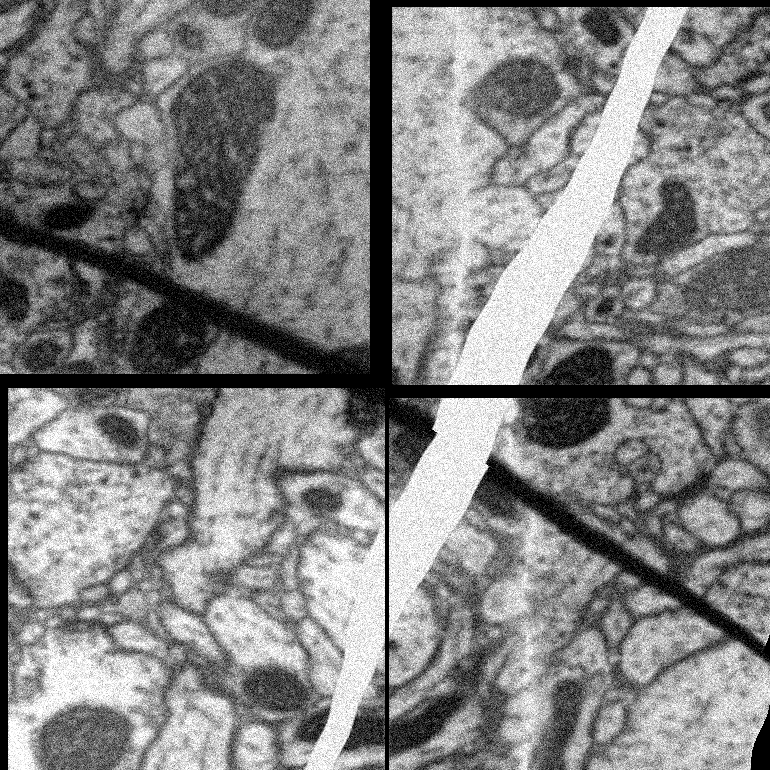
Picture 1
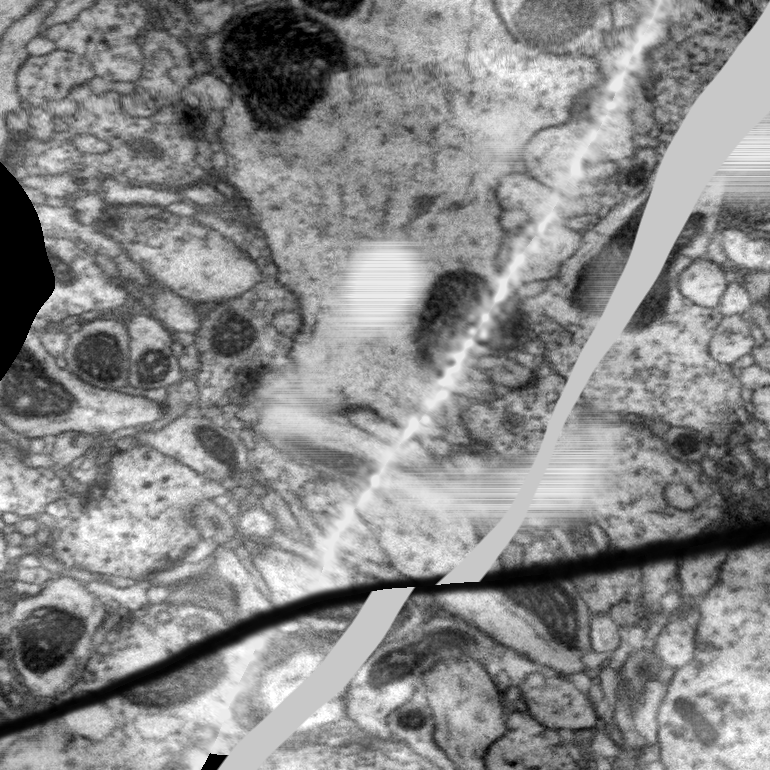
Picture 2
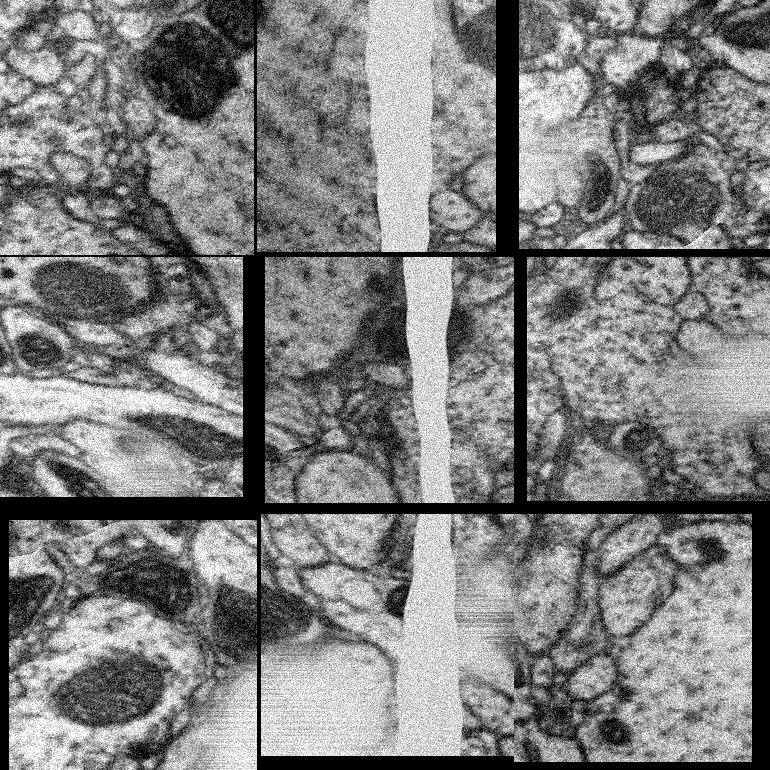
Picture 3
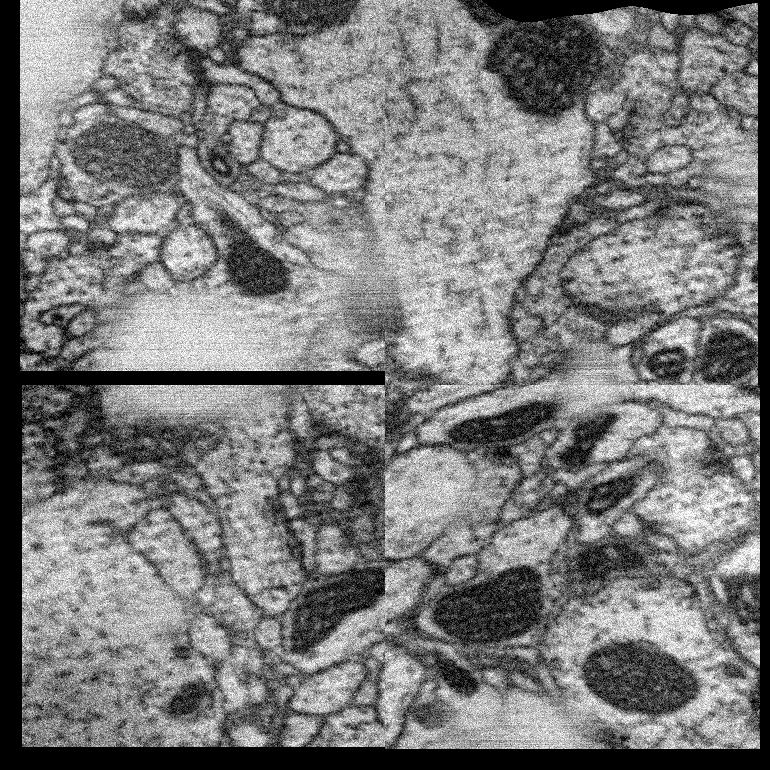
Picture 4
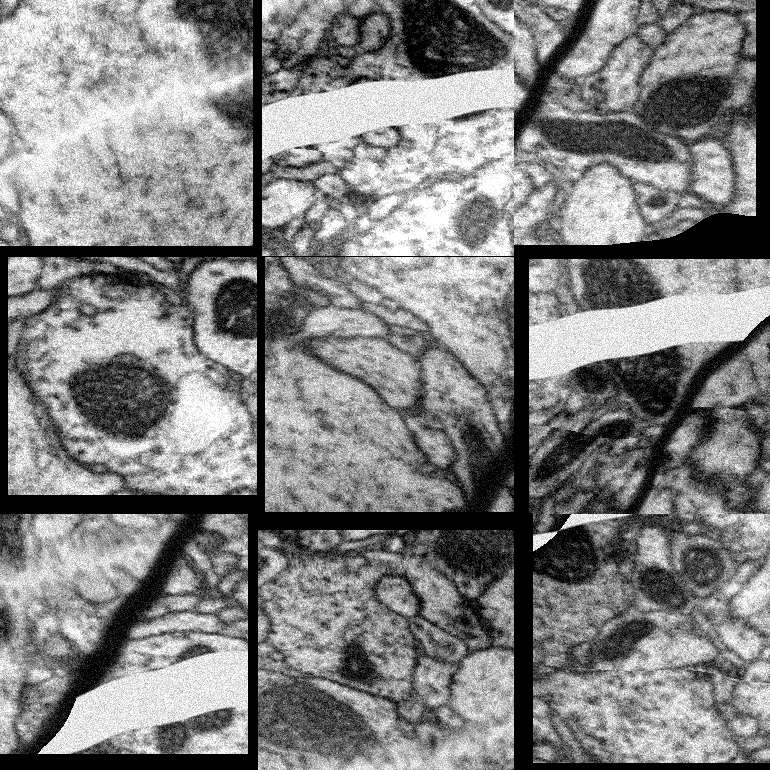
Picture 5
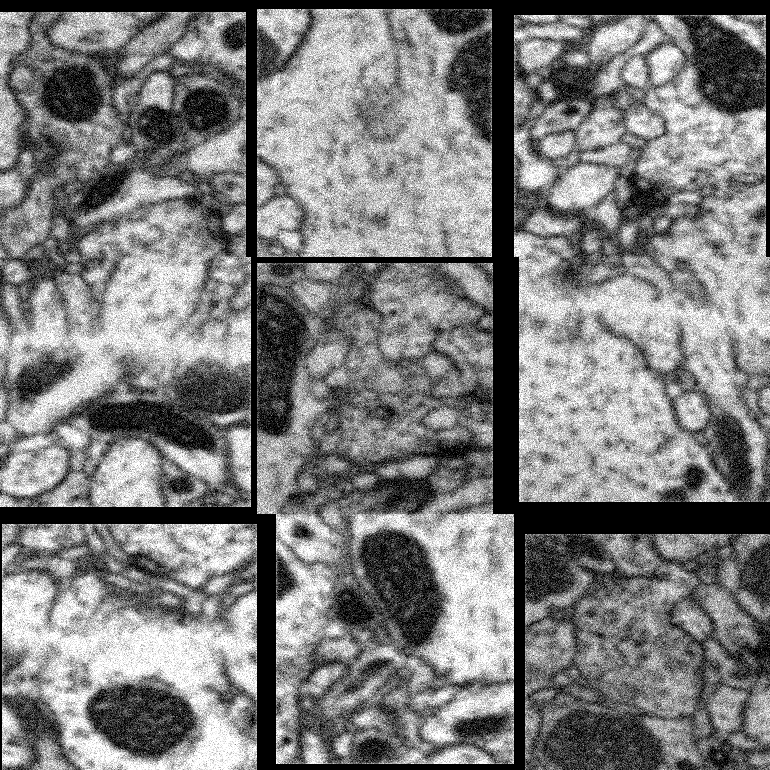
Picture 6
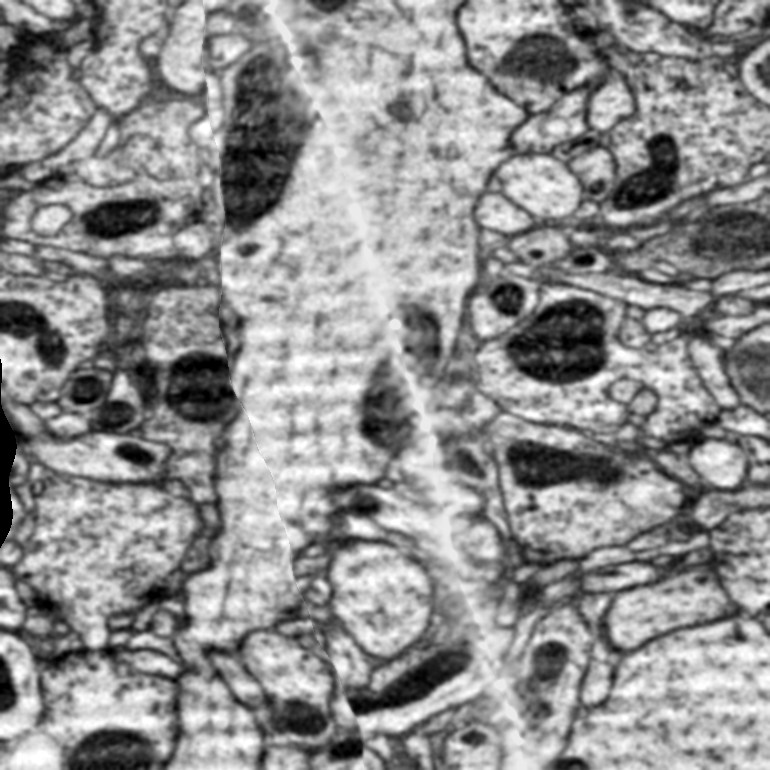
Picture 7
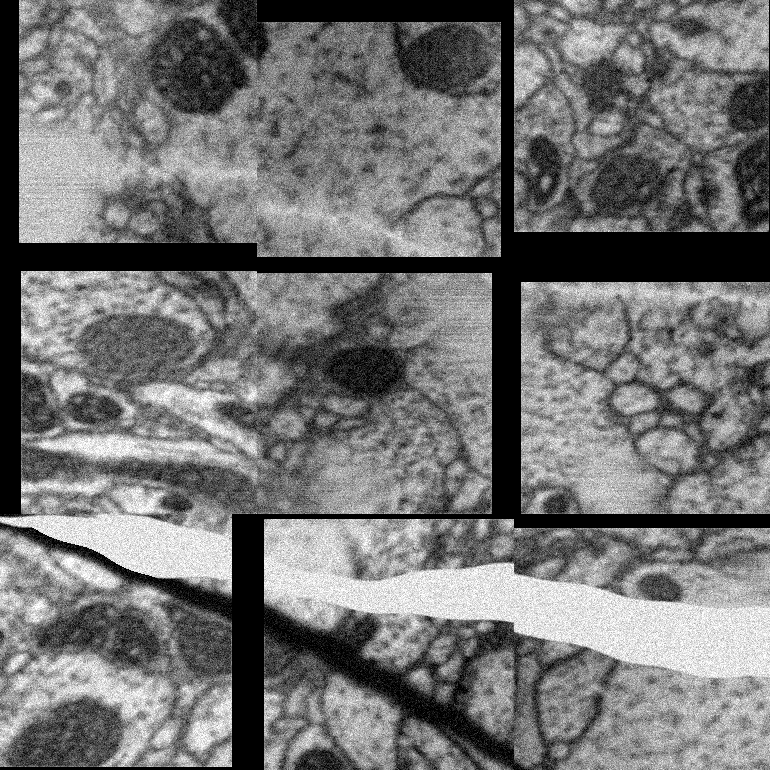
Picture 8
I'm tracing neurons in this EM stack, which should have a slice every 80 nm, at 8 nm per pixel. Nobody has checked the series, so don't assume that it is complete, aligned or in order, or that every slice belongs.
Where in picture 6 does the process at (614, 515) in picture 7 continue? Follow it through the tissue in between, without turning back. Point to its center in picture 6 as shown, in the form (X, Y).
(742, 270)

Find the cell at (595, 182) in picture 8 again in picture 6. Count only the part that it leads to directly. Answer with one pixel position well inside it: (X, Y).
(590, 747)

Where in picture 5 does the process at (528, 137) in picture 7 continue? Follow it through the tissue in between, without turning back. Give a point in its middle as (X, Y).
(439, 602)

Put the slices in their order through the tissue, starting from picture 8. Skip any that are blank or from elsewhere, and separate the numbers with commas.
8, 3, 4, 2, 6, 5, 1, 7

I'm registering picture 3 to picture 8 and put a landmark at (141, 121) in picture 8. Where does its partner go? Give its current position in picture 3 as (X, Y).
(131, 120)

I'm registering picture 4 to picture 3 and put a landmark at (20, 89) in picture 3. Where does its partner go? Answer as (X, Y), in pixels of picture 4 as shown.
(726, 88)

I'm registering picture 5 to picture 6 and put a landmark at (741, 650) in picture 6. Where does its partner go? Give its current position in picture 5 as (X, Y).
(443, 622)

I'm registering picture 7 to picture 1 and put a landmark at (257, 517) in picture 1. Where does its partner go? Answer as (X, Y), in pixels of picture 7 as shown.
(289, 514)

